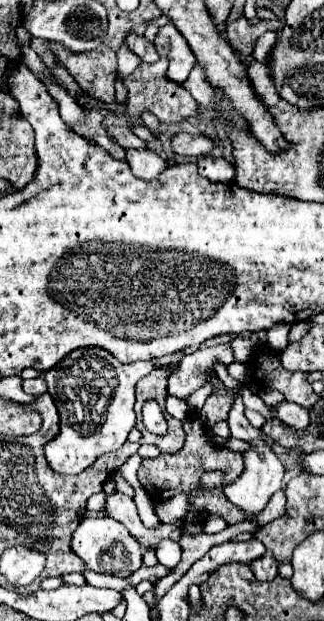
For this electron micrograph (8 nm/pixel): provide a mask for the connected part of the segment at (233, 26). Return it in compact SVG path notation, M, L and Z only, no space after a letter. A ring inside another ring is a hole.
M245 17L237 19L235 23L227 23L227 35L233 47L237 47L243 55L251 55L253 43L257 37L261 37L269 29L279 29L281 21L261 21L259 25L251 27Z

